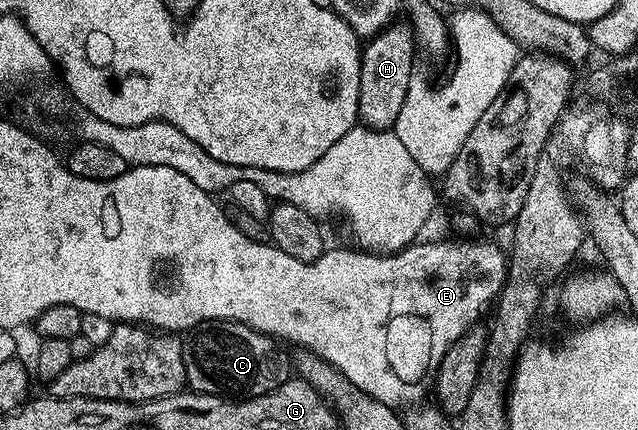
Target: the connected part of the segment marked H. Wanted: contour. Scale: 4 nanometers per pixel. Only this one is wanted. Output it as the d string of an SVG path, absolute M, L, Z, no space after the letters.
M396 20L378 31L373 38L363 43L360 56L360 91L358 92L359 121L371 130L393 129L398 120L398 112L402 112L402 100L406 100L406 88L410 88L410 80L414 73L412 57L418 51L418 43L414 31L407 21Z

